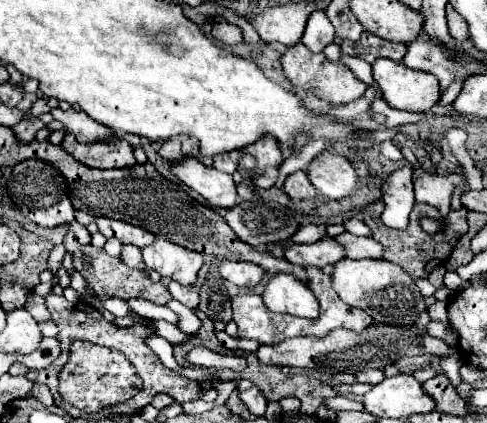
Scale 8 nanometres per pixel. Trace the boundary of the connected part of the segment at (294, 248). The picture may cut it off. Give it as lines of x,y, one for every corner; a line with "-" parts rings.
324,237
312,245
290,245
284,249
284,253
290,263
300,267
324,267
328,263
338,263
346,257
344,247
340,247
340,243
330,237

